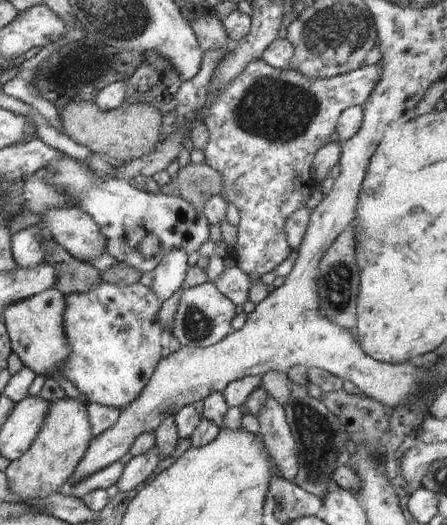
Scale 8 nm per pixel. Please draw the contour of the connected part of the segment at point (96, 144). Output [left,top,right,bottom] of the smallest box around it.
[60,101,162,162]

